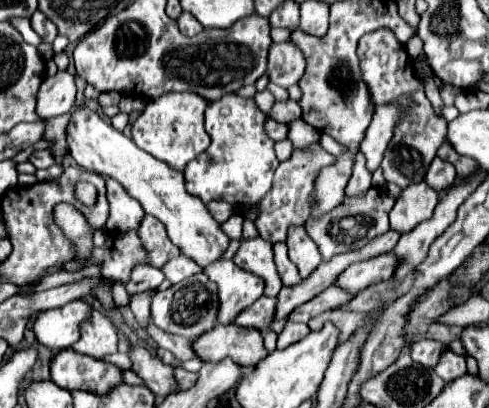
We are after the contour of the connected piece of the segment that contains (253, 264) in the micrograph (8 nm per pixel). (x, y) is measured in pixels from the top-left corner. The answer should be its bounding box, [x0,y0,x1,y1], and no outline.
[233,237,281,297]

